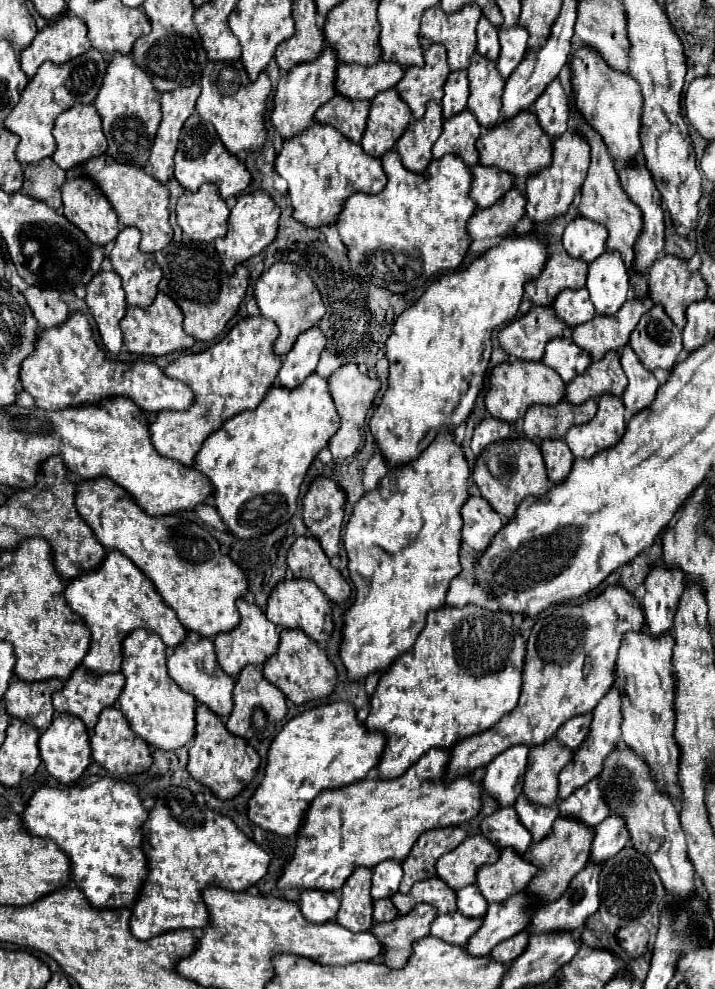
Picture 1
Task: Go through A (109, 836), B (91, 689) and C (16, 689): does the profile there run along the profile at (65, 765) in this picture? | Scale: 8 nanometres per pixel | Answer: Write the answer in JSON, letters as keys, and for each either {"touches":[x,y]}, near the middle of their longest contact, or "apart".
{"A":{"touches":[72,783]},"B":{"touches":[76,716]},"C":{"touches":[50,724]}}

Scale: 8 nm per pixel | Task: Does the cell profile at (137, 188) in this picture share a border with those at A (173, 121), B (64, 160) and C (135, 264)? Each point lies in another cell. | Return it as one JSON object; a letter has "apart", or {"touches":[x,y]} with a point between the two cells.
{"A":{"touches":[154,178]},"B":{"touches":[88,160]},"C":{"touches":[140,240]}}

